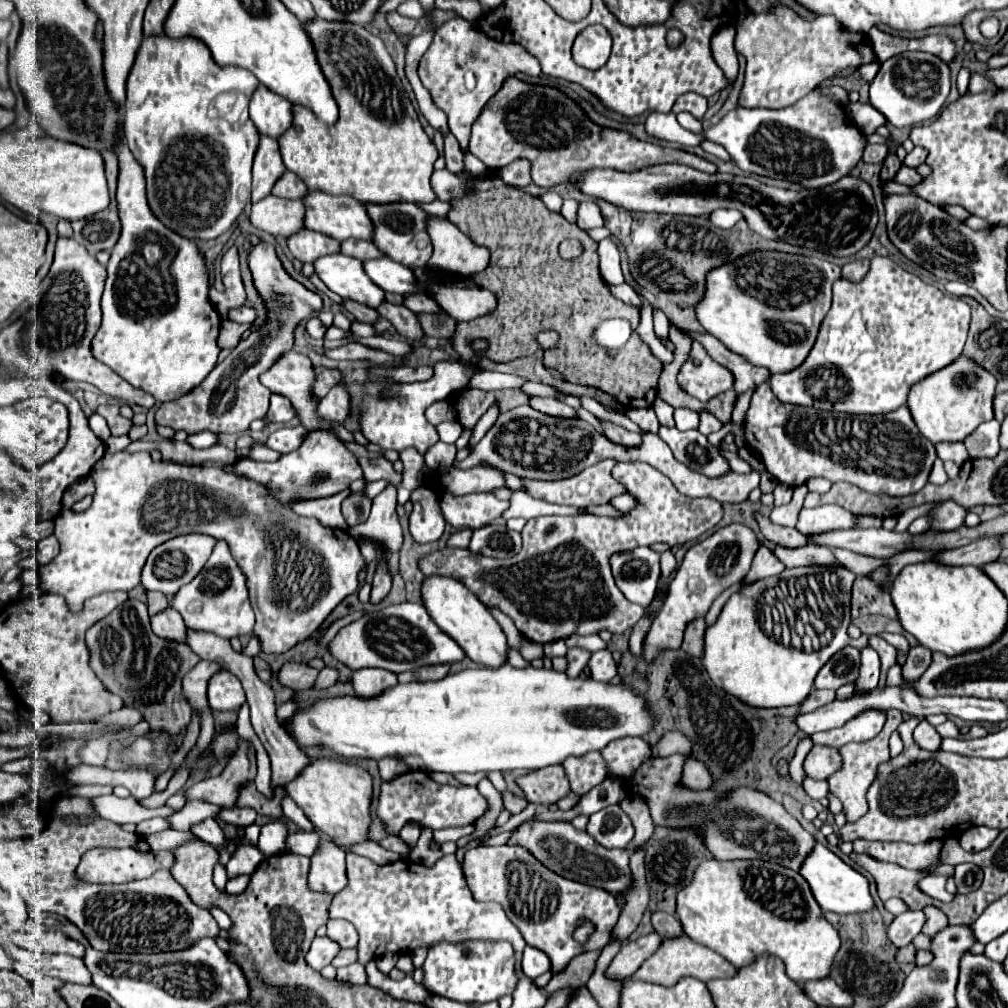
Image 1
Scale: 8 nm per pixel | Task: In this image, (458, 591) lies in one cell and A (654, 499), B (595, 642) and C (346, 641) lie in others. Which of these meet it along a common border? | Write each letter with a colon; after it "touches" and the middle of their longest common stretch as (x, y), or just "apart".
A: touches (464, 585)
B: apart
C: touches (442, 629)

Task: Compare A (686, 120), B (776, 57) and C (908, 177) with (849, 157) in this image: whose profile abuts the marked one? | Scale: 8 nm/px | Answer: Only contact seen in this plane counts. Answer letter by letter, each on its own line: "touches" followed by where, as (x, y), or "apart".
A: touches (684, 127)
B: touches (778, 108)
C: apart

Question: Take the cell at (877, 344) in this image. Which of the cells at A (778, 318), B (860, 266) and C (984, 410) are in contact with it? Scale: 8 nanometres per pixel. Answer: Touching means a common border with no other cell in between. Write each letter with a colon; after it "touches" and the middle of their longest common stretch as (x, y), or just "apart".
A: touches (817, 333)
B: touches (860, 280)
C: touches (929, 374)

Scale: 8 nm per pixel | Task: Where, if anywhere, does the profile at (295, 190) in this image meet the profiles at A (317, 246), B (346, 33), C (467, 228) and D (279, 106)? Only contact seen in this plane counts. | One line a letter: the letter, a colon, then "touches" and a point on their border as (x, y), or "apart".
A: apart
B: touches (298, 177)
C: apart
D: apart

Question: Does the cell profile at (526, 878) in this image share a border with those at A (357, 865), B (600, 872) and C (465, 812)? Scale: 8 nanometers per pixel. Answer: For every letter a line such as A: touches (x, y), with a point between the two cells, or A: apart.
A: touches (496, 903)
B: touches (557, 873)
C: apart

